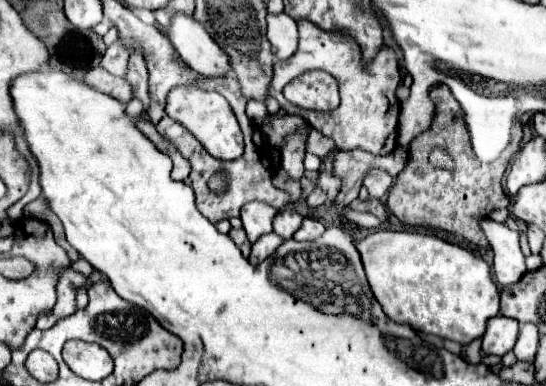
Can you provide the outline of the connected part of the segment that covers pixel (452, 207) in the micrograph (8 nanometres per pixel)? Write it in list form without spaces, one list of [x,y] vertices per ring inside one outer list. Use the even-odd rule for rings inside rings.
[[[440,84],[430,90],[430,98],[436,104],[436,116],[432,120],[432,126],[428,132],[420,134],[410,142],[408,148],[408,166],[406,170],[396,178],[396,184],[390,190],[388,196],[388,210],[410,226],[432,226],[440,228],[452,234],[464,236],[468,242],[488,248],[488,240],[480,228],[480,222],[488,218],[492,210],[506,208],[510,204],[508,196],[502,190],[502,176],[510,162],[510,158],[520,150],[522,140],[522,124],[514,120],[512,124],[512,138],[508,148],[490,164],[482,164],[470,144],[470,132],[464,122],[464,112],[448,86]],[[434,148],[442,148],[452,160],[452,170],[442,170],[438,166],[432,166],[428,156]]]

